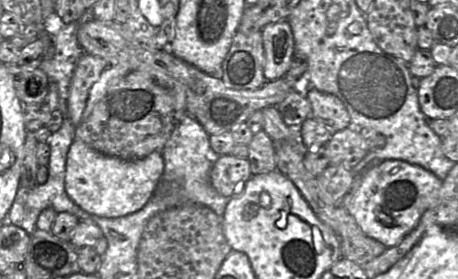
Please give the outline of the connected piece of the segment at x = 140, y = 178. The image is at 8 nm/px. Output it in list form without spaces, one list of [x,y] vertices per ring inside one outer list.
[[[74,139],[67,154],[65,191],[85,212],[98,217],[116,218],[142,209],[154,195],[164,172],[161,152],[140,159],[124,160],[99,153],[81,140]]]

